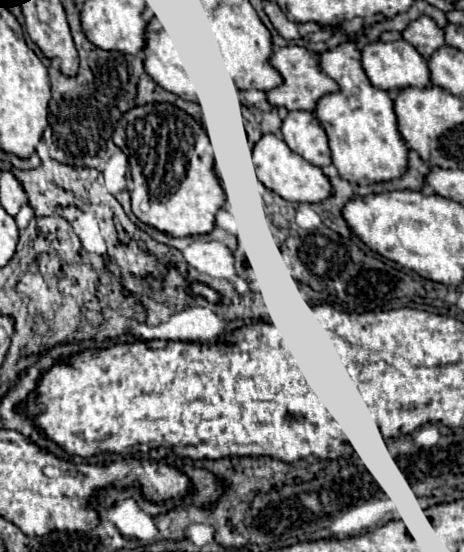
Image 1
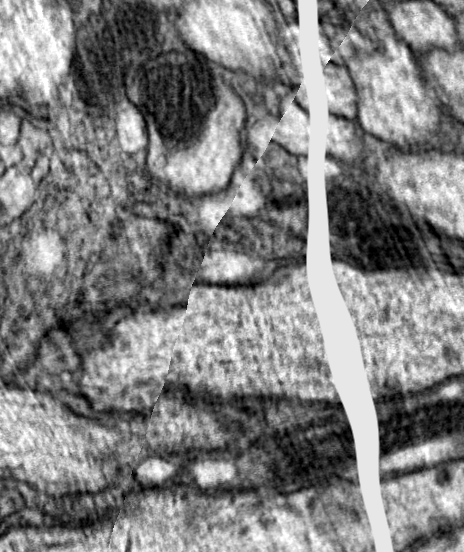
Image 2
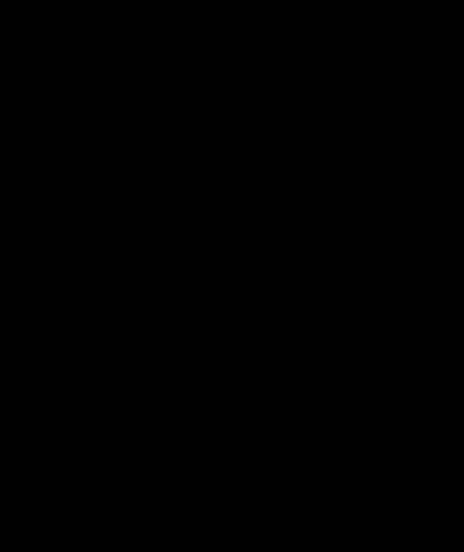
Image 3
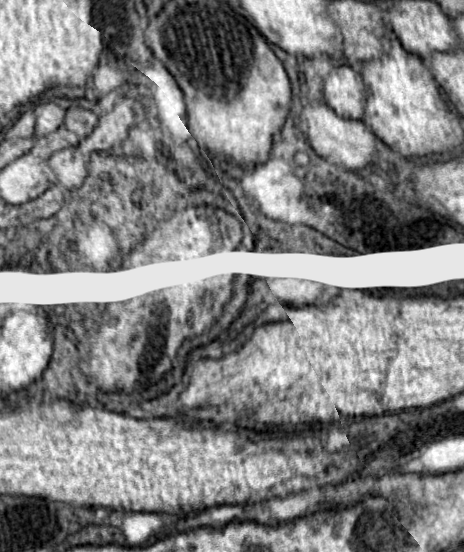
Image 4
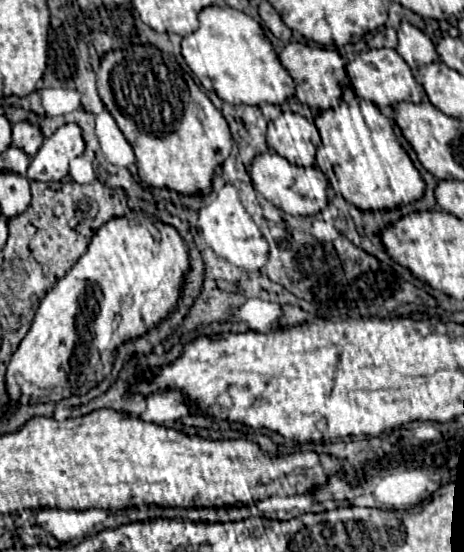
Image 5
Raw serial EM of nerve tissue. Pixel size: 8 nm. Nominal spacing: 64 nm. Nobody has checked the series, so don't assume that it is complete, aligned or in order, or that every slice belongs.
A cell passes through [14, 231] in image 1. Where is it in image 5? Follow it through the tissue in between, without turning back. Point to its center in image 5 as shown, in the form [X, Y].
[13, 192]

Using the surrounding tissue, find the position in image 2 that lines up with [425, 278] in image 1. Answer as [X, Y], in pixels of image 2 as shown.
[440, 236]

